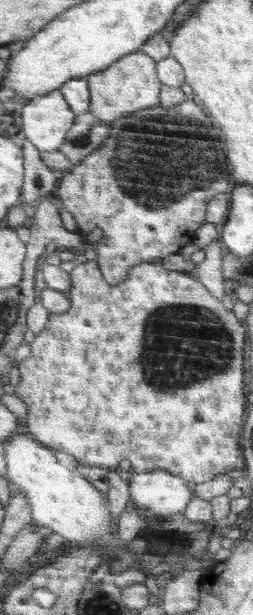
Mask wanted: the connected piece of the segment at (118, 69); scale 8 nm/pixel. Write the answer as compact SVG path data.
M140 51L119 59L108 70L93 74L89 77L91 111L100 119L112 124L128 114L154 107L154 105L158 106L158 103L162 103L158 101L158 93L162 93L160 87L163 85L159 77L156 77L157 69L158 62L147 53Z

